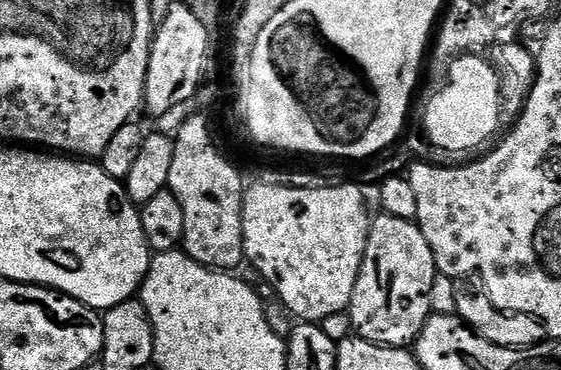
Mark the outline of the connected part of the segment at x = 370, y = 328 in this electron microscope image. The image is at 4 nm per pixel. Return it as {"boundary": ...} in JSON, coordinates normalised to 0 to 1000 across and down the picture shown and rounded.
{"boundary":[[[676,578],[658,608],[654,673],[647,695],[647,716],[640,727],[640,749],[633,759],[633,781],[626,792],[626,814],[619,832],[629,895],[658,927],[674,927],[679,938],[727,941],[742,930],[758,870],[768,849],[768,770],[775,770],[783,741],[775,716],[775,695],[768,684],[768,662],[761,662],[761,641],[754,641],[749,614],[738,595],[717,586]]]}

